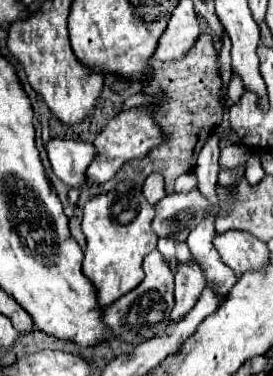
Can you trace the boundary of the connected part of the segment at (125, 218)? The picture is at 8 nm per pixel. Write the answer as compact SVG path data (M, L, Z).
M121 179L111 191L89 199L83 207L83 233L87 237L83 273L97 287L97 301L105 309L143 281L143 257L157 247L157 235L151 227L153 205L147 203L141 189Z

